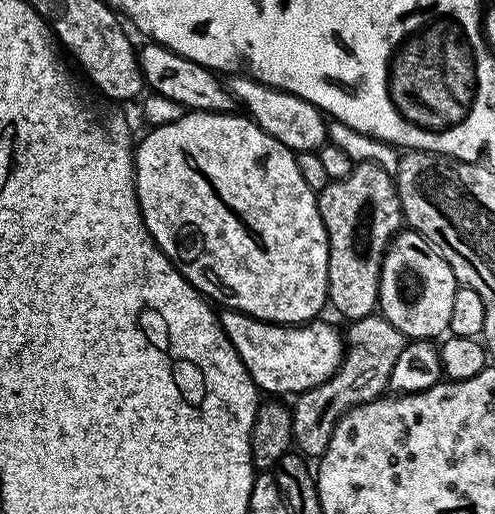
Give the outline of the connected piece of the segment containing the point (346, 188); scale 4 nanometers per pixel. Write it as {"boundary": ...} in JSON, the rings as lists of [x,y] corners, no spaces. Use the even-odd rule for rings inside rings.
{"boundary":[[[355,163],[352,174],[348,174],[348,178],[340,178],[339,180],[331,180],[326,185],[324,191],[317,193],[318,209],[320,210],[320,218],[326,227],[326,233],[330,241],[328,242],[328,290],[326,291],[328,297],[329,307],[335,308],[342,316],[347,316],[347,321],[353,322],[371,315],[378,306],[378,291],[380,290],[380,278],[382,277],[382,259],[386,257],[386,248],[390,244],[391,239],[398,235],[400,229],[404,224],[404,217],[402,214],[402,203],[398,200],[398,190],[396,187],[396,180],[391,173],[384,171],[381,166],[373,163]]]}

